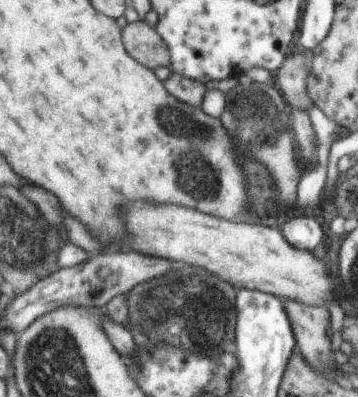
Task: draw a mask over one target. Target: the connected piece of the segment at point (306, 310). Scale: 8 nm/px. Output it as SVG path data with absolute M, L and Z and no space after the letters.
M286 300L284 311L286 311L288 323L290 323L292 329L296 351L305 358L308 365L310 365L310 369L314 370L314 373L318 373L318 375L321 375L324 379L328 379L328 381L335 379L335 370L341 370L341 367L334 358L336 351L334 351L334 341L331 341L332 334L326 333L327 329L331 331L330 309L326 309L326 305L312 307L311 305L304 305L304 303L297 301Z

